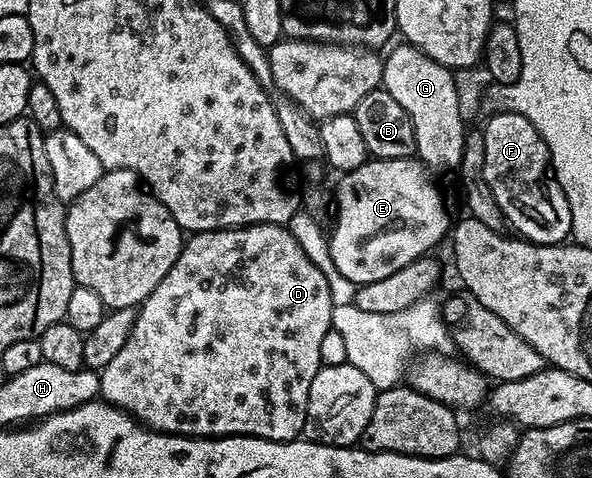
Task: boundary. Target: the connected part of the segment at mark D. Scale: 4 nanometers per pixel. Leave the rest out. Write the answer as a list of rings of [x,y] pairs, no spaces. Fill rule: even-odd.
[[[259,224],[258,226],[236,226],[230,230],[199,230],[190,233],[184,239],[179,256],[175,260],[175,264],[171,264],[171,272],[167,272],[167,276],[163,276],[163,280],[159,280],[155,292],[151,292],[151,296],[147,296],[147,300],[136,307],[133,327],[131,328],[131,336],[127,336],[127,344],[123,344],[123,348],[119,348],[119,352],[111,359],[111,364],[107,364],[99,372],[101,375],[101,393],[100,397],[108,402],[110,406],[116,406],[118,410],[124,410],[136,418],[143,426],[149,427],[150,430],[158,430],[160,434],[179,434],[182,438],[262,438],[268,442],[295,442],[302,437],[305,429],[305,417],[307,416],[307,400],[311,392],[311,380],[315,380],[317,373],[321,371],[321,357],[319,356],[319,347],[323,341],[323,336],[327,336],[327,332],[333,328],[333,302],[331,298],[331,290],[328,288],[327,276],[323,274],[307,258],[303,249],[296,243],[294,236],[285,226],[272,226],[271,224]]]

